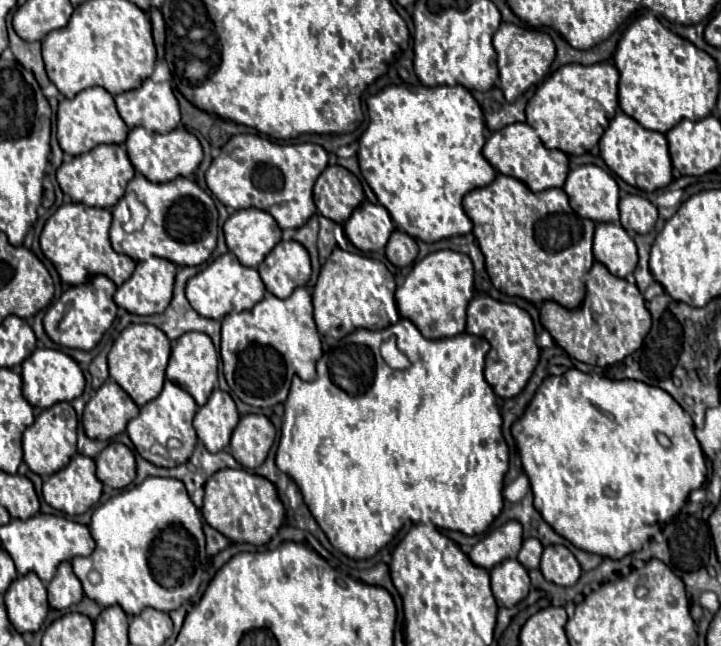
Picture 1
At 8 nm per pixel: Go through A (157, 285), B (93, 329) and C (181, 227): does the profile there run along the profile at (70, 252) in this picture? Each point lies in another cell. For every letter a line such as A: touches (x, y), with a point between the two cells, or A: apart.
A: touches (129, 277)
B: touches (92, 278)
C: touches (119, 252)

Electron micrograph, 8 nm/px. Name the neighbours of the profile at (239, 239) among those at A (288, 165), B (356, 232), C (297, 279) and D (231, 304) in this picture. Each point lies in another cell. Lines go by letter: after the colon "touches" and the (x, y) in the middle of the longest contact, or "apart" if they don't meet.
A: touches (261, 210)
B: apart
C: touches (267, 253)
D: touches (240, 262)

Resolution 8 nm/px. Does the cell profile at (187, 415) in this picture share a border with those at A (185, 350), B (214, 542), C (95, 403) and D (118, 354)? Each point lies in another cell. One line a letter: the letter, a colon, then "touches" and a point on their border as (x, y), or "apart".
A: touches (184, 390)
B: apart
C: touches (132, 418)
D: touches (156, 396)

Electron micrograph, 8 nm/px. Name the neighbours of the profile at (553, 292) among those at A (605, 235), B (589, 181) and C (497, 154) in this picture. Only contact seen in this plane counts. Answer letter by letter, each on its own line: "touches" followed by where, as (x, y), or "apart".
A: touches (592, 243)
B: touches (574, 210)
C: touches (527, 185)

